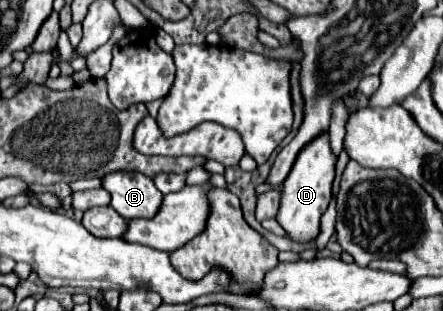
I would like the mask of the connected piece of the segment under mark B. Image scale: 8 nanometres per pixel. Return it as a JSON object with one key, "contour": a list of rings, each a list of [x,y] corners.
{"contour":[[[140,172],[106,174],[102,188],[110,192],[110,206],[126,220],[152,218],[162,202],[162,194],[156,190],[152,178]]]}

